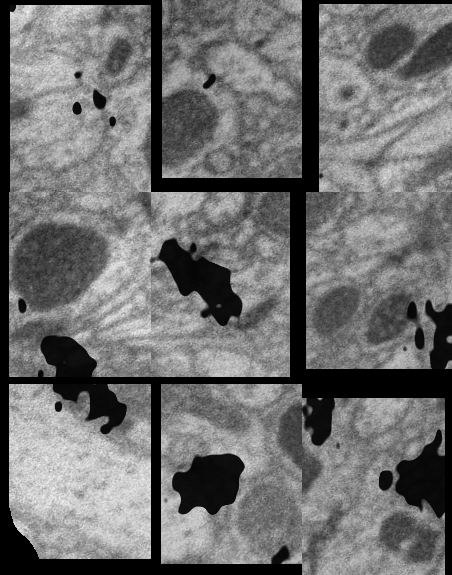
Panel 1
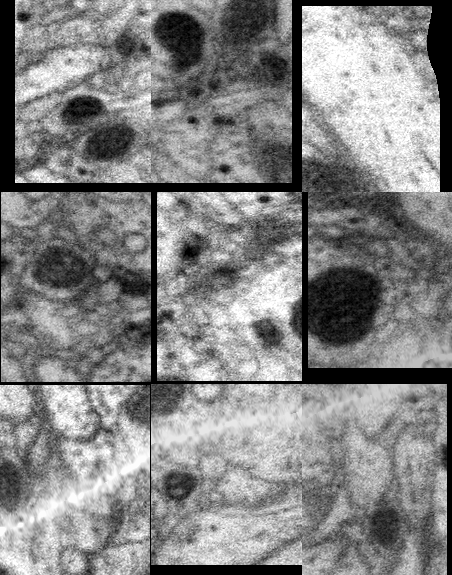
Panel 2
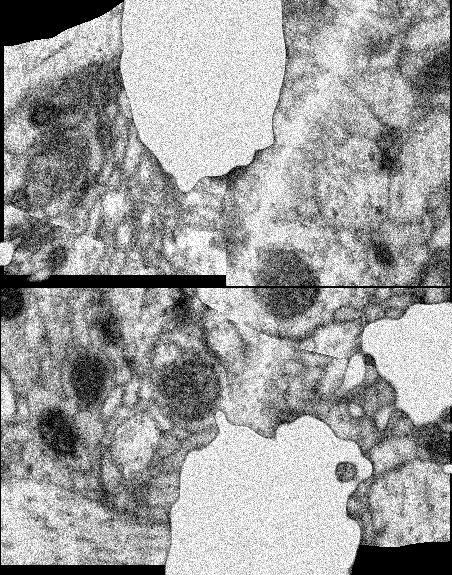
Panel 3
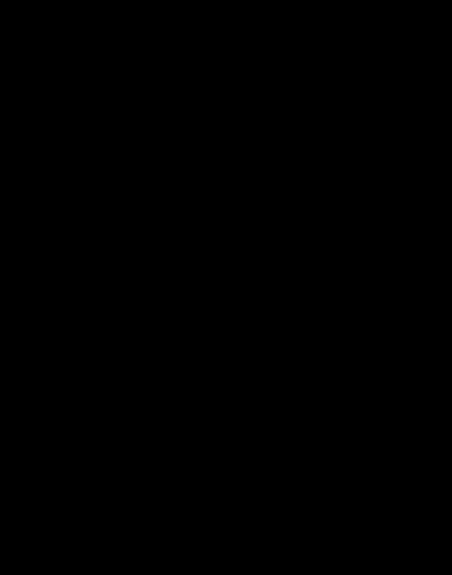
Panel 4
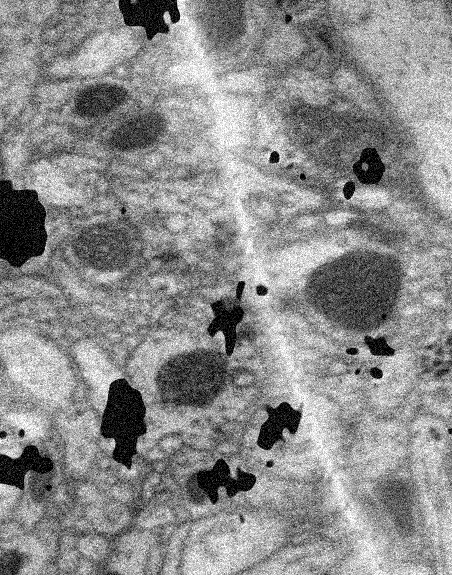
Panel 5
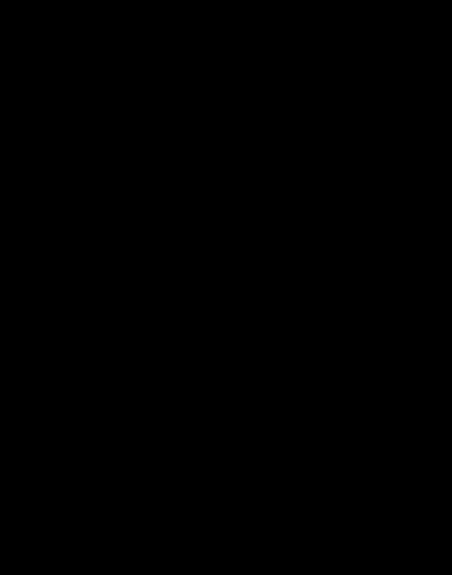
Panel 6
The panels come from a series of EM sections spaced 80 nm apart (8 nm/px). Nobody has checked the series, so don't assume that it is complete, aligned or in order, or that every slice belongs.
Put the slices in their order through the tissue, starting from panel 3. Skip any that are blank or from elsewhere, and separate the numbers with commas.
3, 1, 5, 2

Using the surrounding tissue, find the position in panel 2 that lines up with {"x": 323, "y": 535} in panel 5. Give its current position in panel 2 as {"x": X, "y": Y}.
{"x": 302, "y": 551}

